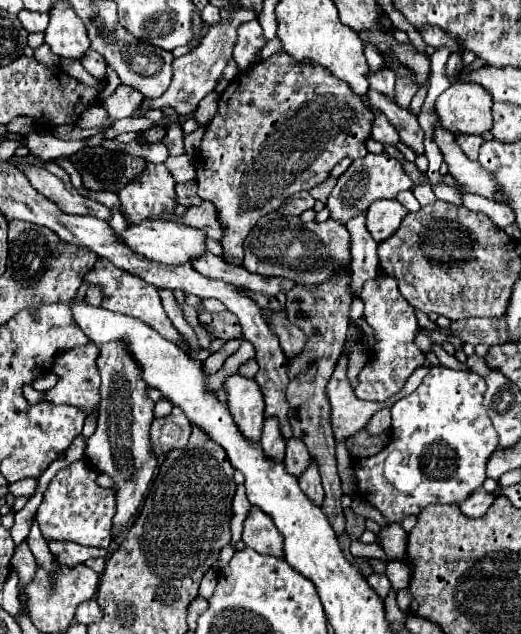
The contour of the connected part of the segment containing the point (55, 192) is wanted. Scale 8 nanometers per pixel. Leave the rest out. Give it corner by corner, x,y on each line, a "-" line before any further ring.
44,162
40,166
20,164
20,170
26,174
32,188
36,188
40,194
44,194
56,206
60,206
62,212
88,214
88,216
94,216
106,222
112,218
112,210
92,198
84,198
72,186
70,176
56,162

